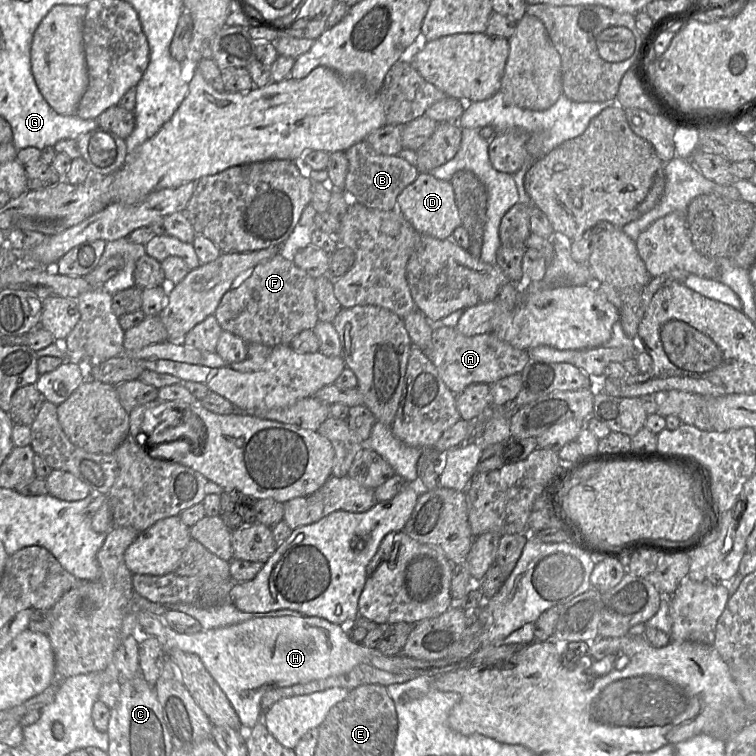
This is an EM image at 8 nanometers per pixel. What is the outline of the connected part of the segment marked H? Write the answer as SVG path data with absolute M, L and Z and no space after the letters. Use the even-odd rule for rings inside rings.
M134 609L132 613L142 634L158 638L166 649L177 648L201 659L236 711L241 727L247 731L263 721L261 699L267 691L341 675L380 654L376 649L353 641L344 627L315 616L253 618L226 627L184 634L148 611Z

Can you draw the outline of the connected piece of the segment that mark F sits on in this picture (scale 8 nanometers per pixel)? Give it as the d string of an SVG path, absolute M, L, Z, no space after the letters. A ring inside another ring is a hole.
M281 255L256 265L227 291L215 313L223 331L246 343L268 347L288 345L301 331L313 329L319 321L316 311L315 278Z

